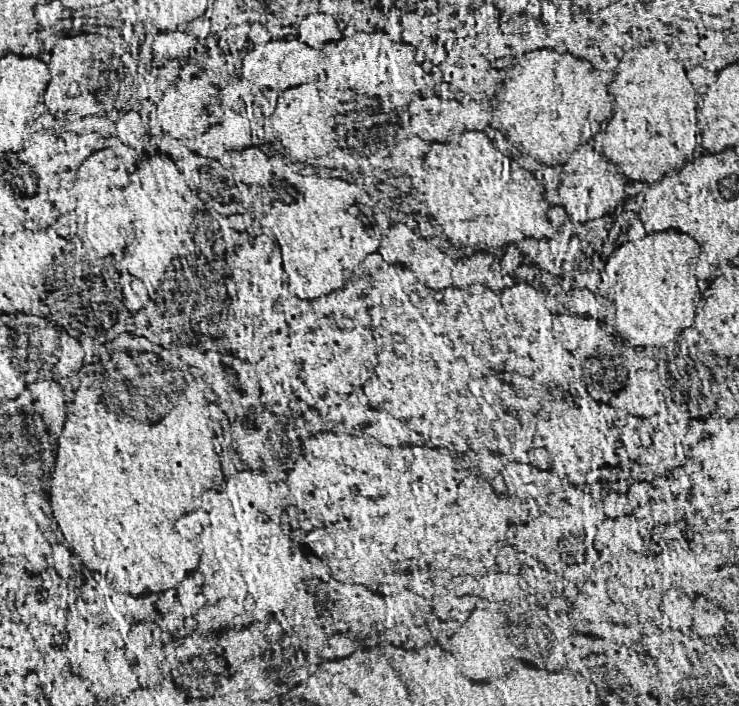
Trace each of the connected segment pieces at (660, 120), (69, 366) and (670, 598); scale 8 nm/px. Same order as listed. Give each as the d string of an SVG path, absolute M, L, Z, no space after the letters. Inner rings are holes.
M650 42L640 48L630 48L624 54L624 60L620 60L612 94L616 108L602 140L602 152L606 160L616 164L628 182L640 182L640 184L658 182L668 170L674 170L678 164L686 160L696 140L694 88L686 76L682 62L662 42Z
M65 331L60 332L60 340L62 355L54 371L64 378L74 378L80 373L82 367L84 368L84 350L78 341Z
M670 588L662 598L660 614L668 628L688 632L692 626L692 614L694 614L692 600L680 588Z

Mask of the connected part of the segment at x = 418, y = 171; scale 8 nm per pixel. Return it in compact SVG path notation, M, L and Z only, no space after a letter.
M410 136L404 140L404 144L398 144L392 152L392 166L398 172L398 176L406 178L422 178L422 160L428 152L428 146L420 142L418 138Z

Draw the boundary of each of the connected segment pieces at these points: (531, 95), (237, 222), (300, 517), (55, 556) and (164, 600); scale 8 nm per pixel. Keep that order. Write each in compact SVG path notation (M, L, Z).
M540 48L534 52L524 54L506 74L502 84L498 86L498 94L494 100L494 112L504 126L508 138L518 146L522 154L530 154L538 158L544 166L558 166L566 160L566 156L578 148L584 146L586 140L598 130L600 124L608 122L612 116L610 96L600 82L596 70L592 64L584 58L572 56L564 50L550 50Z
M230 216L226 220L234 232L248 232L250 224L252 224L252 220L244 220L244 216Z
M288 506L288 516L290 516L290 526L292 528L302 528L306 532L312 528L312 524L306 520L306 516L296 506Z
M54 544L52 546L52 552L50 552L50 568L65 581L74 575L72 554L65 545Z
M168 588L164 592L160 592L160 600L158 600L158 612L162 614L170 614L172 608L176 604L176 588Z

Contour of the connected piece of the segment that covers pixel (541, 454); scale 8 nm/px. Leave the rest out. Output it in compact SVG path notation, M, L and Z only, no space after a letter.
M534 448L530 452L530 464L538 470L550 470L550 462L548 462L548 454L540 448Z

